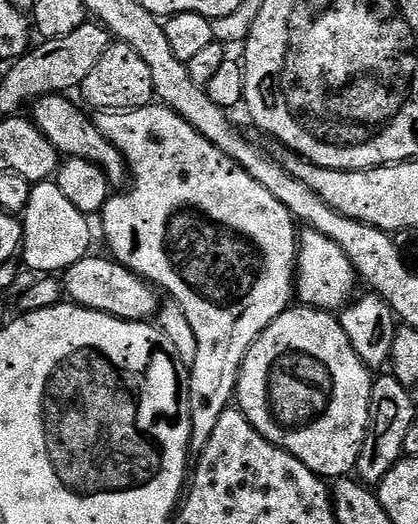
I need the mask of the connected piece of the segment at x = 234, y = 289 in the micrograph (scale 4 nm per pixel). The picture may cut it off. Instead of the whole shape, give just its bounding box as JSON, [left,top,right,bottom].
[92,104,300,452]

